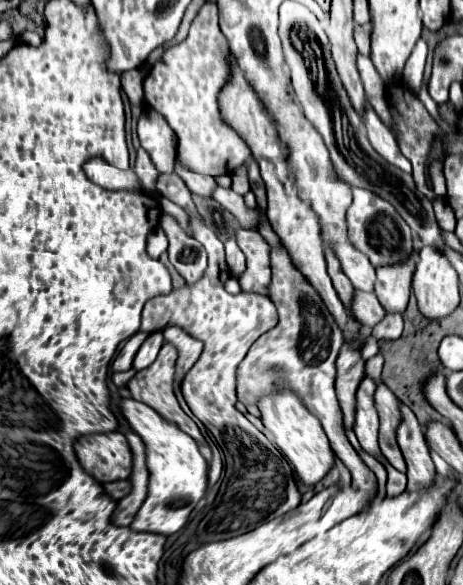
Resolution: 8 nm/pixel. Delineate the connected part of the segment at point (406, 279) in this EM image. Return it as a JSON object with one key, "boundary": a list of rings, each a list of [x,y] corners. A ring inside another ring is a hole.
{"boundary":[[[417,251],[409,255],[409,259],[401,265],[395,263],[389,267],[377,267],[375,293],[387,313],[405,311],[411,295],[411,277],[415,271],[415,257],[417,257]]]}

